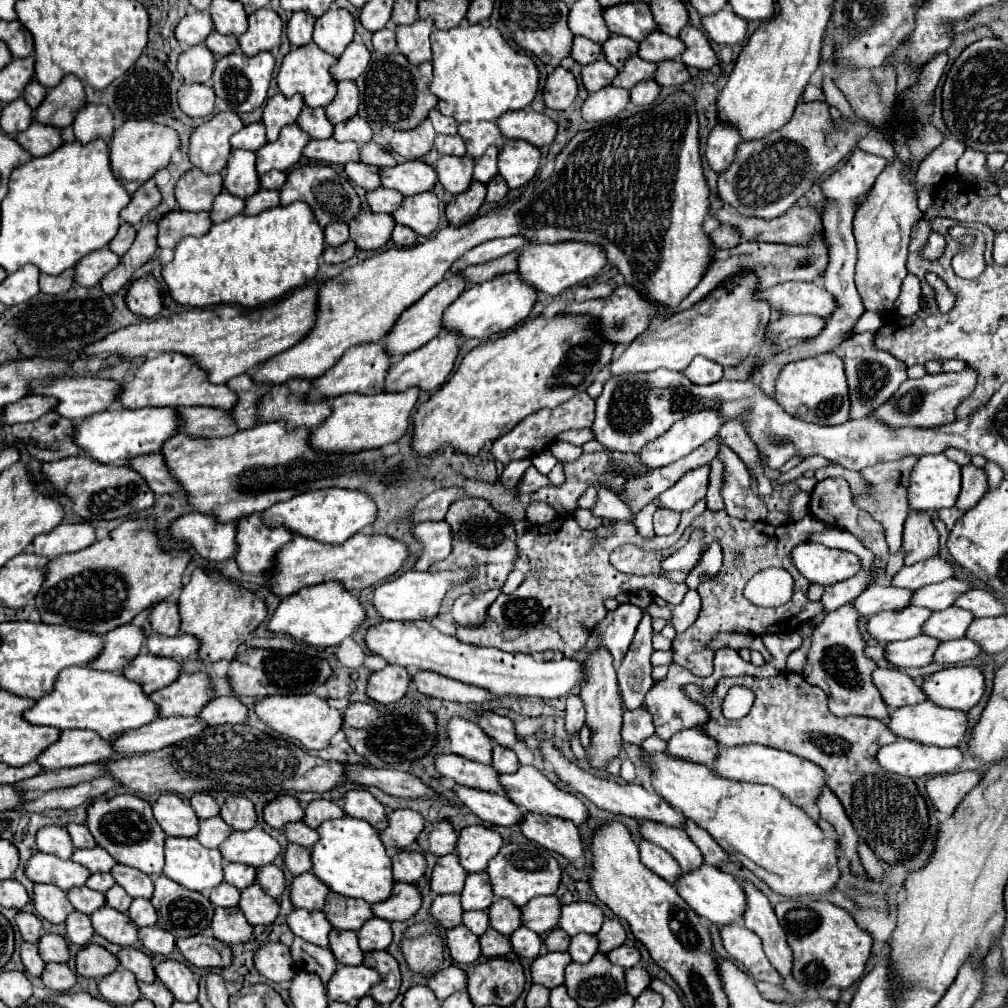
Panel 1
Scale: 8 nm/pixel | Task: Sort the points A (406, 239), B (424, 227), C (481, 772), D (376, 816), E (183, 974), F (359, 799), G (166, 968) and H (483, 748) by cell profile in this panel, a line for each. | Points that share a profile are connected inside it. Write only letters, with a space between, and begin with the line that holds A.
A
B
C
D F
E G
H

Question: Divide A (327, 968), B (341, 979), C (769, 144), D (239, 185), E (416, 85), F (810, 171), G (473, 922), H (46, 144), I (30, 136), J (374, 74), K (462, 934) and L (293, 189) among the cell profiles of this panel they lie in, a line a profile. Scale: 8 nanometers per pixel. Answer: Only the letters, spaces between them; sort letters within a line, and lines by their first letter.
A
B
C F
D
E J
G
H I
K
L

